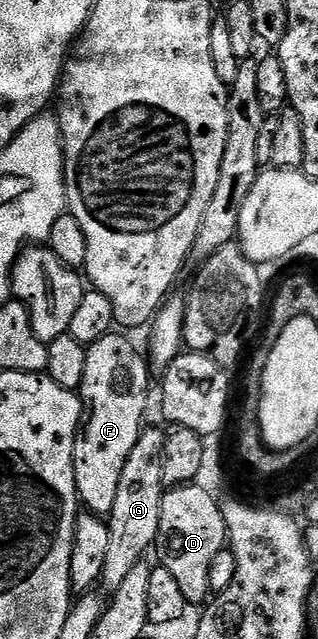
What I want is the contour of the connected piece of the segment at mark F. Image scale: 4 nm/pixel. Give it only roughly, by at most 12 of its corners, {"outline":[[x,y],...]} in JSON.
{"outline":[[126,335],[89,345],[80,505],[104,518],[153,384]]}

